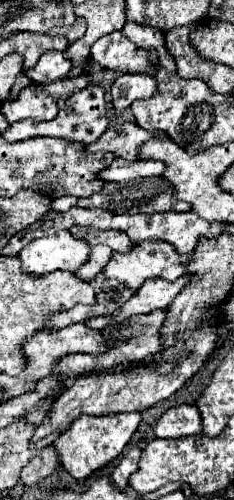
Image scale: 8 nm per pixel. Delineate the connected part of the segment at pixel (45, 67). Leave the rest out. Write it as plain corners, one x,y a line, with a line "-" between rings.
48,51
38,59
38,63
32,69
26,71
26,75
36,85
48,85
50,81
64,79
68,75
70,67
72,67
72,63
64,57
64,53

